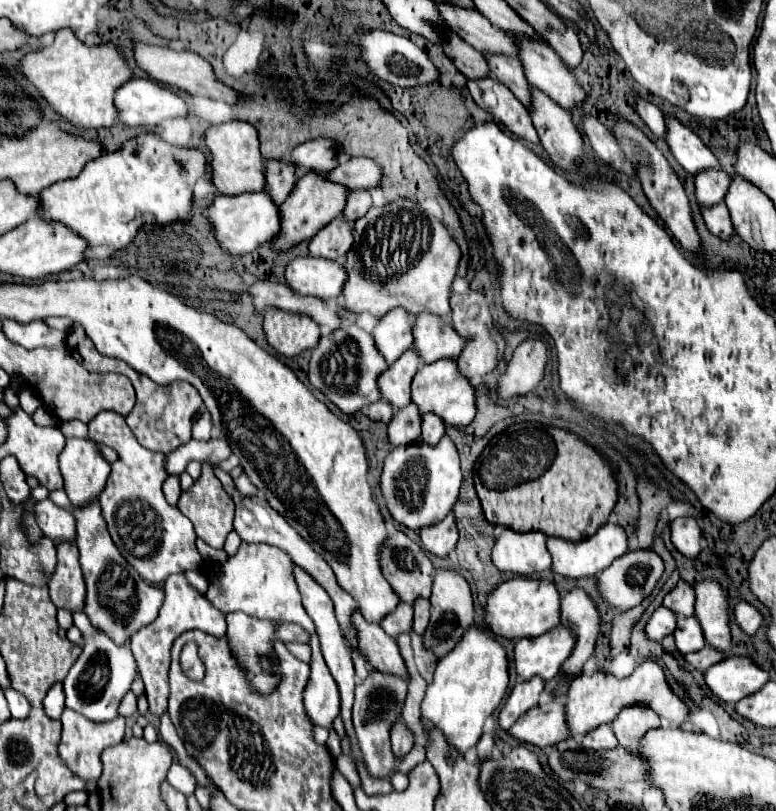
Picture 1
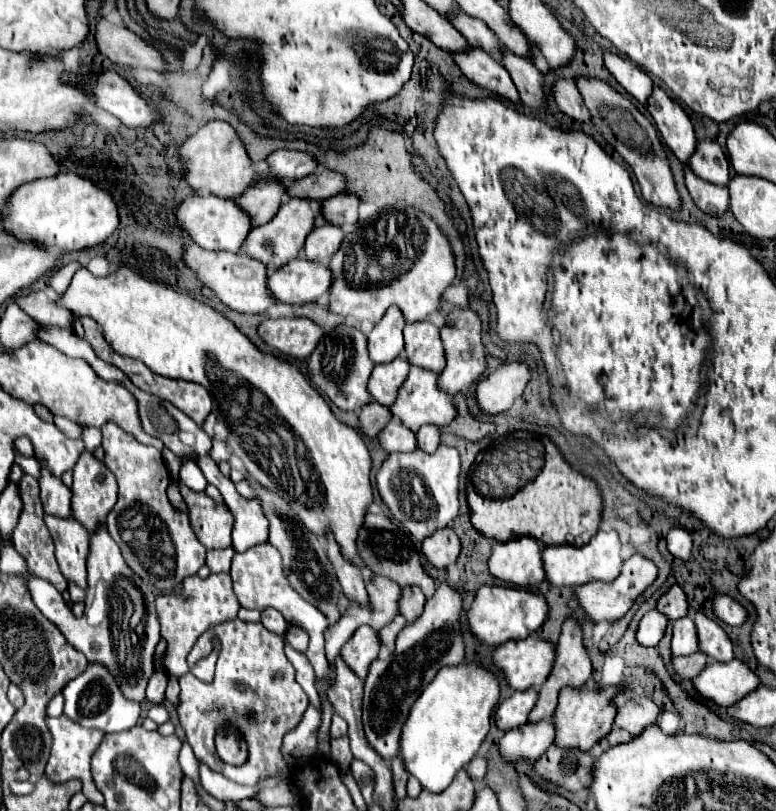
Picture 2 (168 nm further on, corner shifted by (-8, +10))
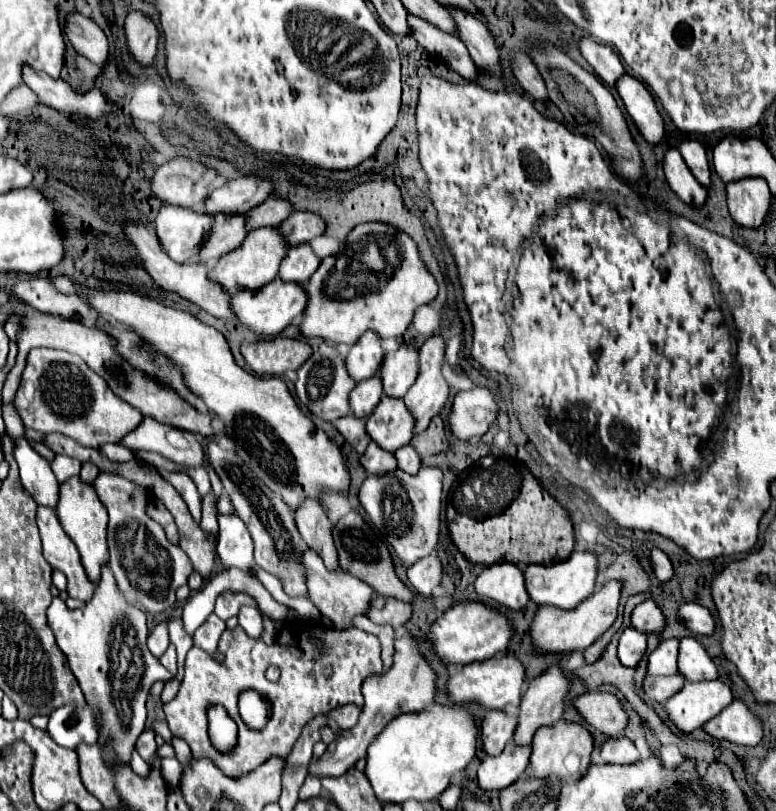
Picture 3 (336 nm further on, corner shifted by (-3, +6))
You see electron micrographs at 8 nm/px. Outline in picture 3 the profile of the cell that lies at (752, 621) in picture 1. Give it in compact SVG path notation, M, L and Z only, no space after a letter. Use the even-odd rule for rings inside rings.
M686 602L680 610L678 610L682 622L696 634L714 634L716 630L716 618L712 616L712 612L696 602Z

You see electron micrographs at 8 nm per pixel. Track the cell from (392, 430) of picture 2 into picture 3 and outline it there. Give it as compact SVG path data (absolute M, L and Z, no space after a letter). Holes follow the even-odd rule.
M376 442L368 444L360 462L368 474L384 474L398 468L398 462L394 462L394 454L390 454L388 450L382 450Z

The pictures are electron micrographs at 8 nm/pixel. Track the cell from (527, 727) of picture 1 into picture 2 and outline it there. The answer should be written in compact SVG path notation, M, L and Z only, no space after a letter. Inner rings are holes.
M551 720L539 724L523 724L515 730L509 730L499 740L499 754L507 764L521 760L535 762L553 744L553 732L555 728L551 726Z

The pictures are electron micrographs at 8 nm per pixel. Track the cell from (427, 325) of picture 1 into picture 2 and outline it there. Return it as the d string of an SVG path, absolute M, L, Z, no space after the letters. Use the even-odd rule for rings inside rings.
M423 320L405 326L405 358L409 364L431 372L443 370L443 346L433 322Z

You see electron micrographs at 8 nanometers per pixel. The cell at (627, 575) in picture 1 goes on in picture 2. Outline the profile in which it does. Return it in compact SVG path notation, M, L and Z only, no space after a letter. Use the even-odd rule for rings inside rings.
M633 554L631 558L627 558L623 562L621 572L615 578L615 582L609 582L609 584L605 584L605 582L589 582L587 586L575 588L575 596L577 596L579 606L583 608L583 612L587 614L587 618L593 624L597 624L601 620L613 622L613 620L619 620L619 618L623 618L627 614L627 610L631 608L635 598L639 594L643 594L643 590L647 586L651 586L655 582L655 578L657 578L657 566L651 560L643 558L641 554Z

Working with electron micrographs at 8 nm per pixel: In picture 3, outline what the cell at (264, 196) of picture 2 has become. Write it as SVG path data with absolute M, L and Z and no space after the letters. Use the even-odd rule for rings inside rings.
M216 214L212 234L202 246L202 252L196 260L210 262L214 258L220 258L222 254L238 248L246 236L246 214L234 214L234 218L230 218L230 214Z

